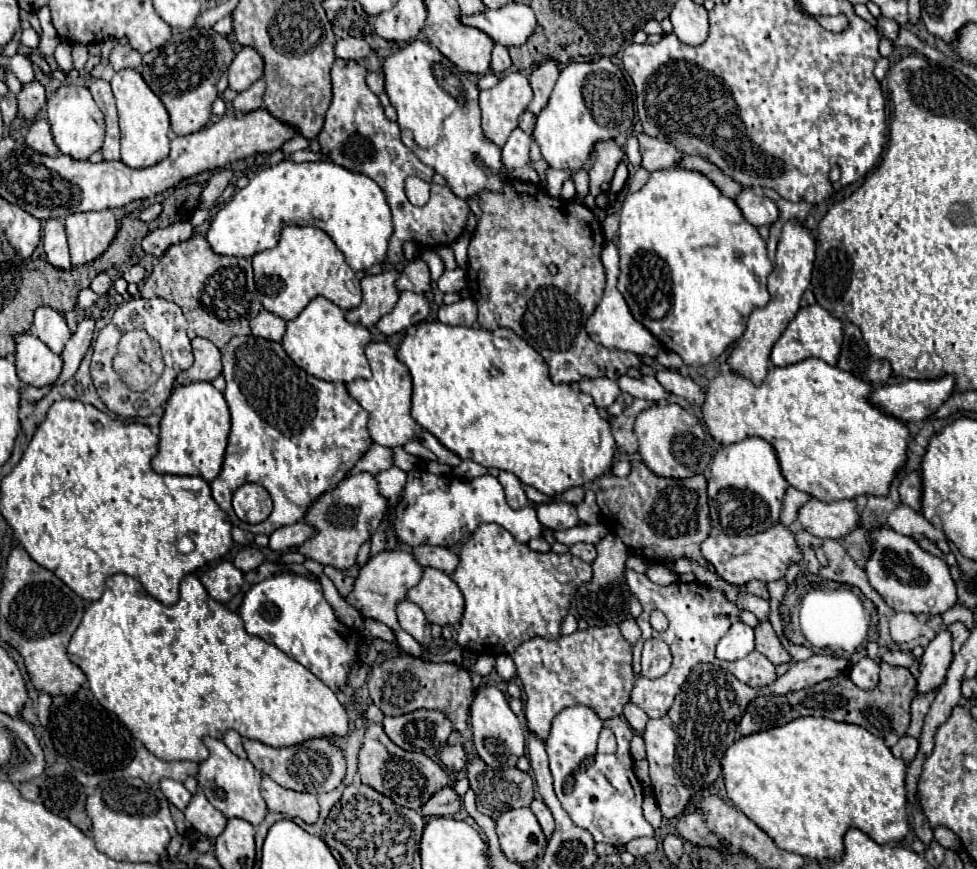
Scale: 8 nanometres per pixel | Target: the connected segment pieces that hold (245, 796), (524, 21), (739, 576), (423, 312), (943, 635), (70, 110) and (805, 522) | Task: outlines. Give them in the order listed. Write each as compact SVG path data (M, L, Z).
M204 737L204 745L208 747L210 755L206 761L200 763L200 771L196 775L198 781L198 791L218 809L224 813L224 817L232 819L244 819L248 823L252 823L254 827L258 827L264 819L264 815L268 813L266 803L258 791L260 787L260 779L262 773L254 769L254 765L248 759L240 759L236 757L222 741L212 739L212 737Z
M508 3L500 9L484 9L476 15L460 15L464 25L476 27L506 47L522 45L536 27L534 11L522 3Z
M776 525L768 531L756 533L750 537L728 537L728 535L708 537L700 545L700 549L702 549L704 559L716 569L716 573L732 585L746 585L754 579L764 581L764 583L782 579L786 573L786 567L800 559L800 551L796 547L792 531L782 525Z
M402 291L398 305L384 315L378 323L376 329L390 337L394 333L400 333L408 327L414 327L430 317L430 301L426 295L414 293L414 291Z
M940 631L924 649L920 659L920 677L916 679L916 693L924 695L938 689L944 683L946 671L952 661L952 637L948 631Z
M62 85L48 99L48 121L52 127L54 143L60 153L70 155L74 159L88 159L94 151L102 147L104 141L104 115L96 101L92 99L88 87L82 85Z
M810 499L798 509L798 521L802 529L822 539L840 539L846 535L860 515L856 513L854 501L820 501Z

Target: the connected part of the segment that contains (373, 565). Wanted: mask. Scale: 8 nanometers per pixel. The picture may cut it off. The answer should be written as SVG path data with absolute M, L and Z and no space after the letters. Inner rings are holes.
M382 551L378 555L374 555L360 571L358 571L358 577L354 581L354 589L346 595L346 601L364 617L364 619L372 619L372 621L380 621L384 625L388 625L394 635L396 635L396 641L398 645L402 645L404 651L412 653L412 655L420 655L424 653L424 649L412 639L412 635L408 635L398 619L396 619L396 603L400 603L400 599L406 597L406 591L412 589L422 577L422 565L414 559L412 553L408 551Z

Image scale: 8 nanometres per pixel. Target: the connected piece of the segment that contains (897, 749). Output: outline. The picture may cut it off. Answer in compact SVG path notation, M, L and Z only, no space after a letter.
M902 737L892 747L892 755L896 755L898 759L902 759L904 763L910 763L916 757L916 751L918 751L918 739L914 739L914 737Z

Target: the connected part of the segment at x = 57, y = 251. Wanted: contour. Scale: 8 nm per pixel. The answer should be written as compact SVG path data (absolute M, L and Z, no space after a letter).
M48 219L44 225L44 251L46 259L58 267L58 269L70 269L70 251L68 251L68 237L64 221L60 219Z

